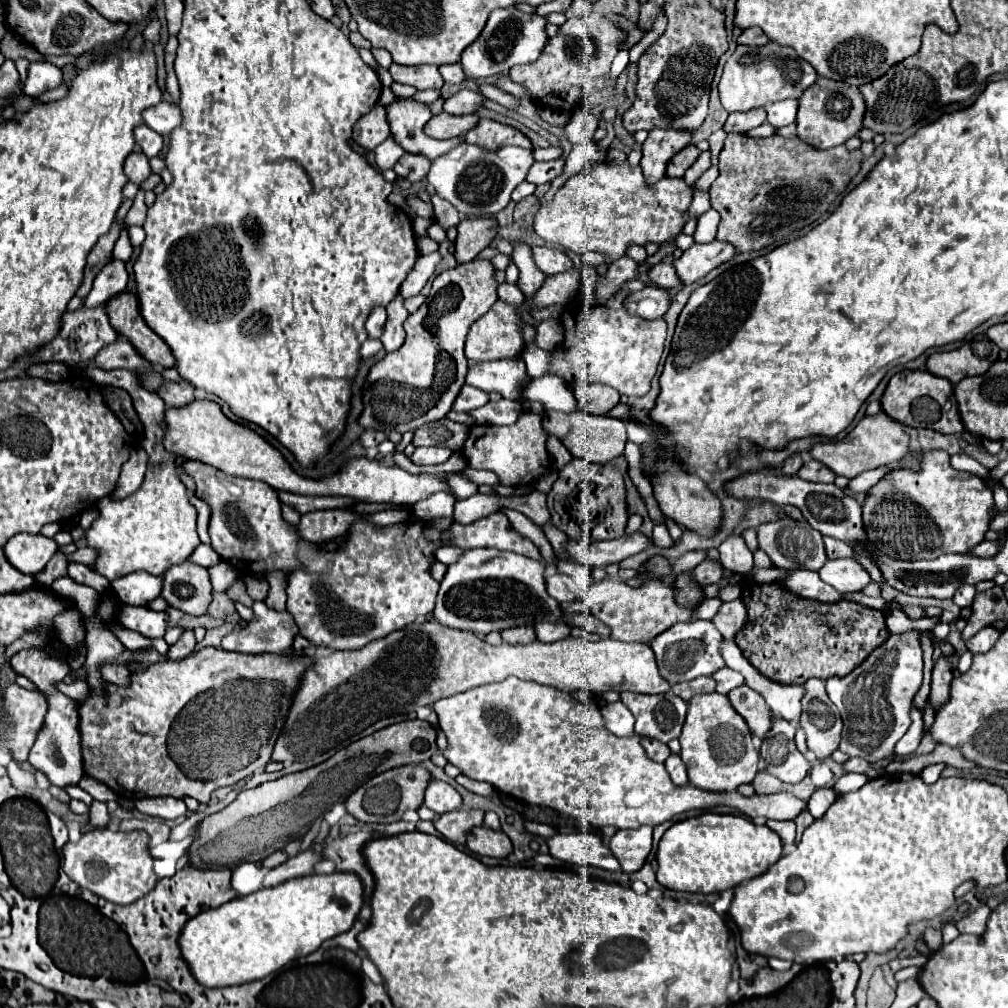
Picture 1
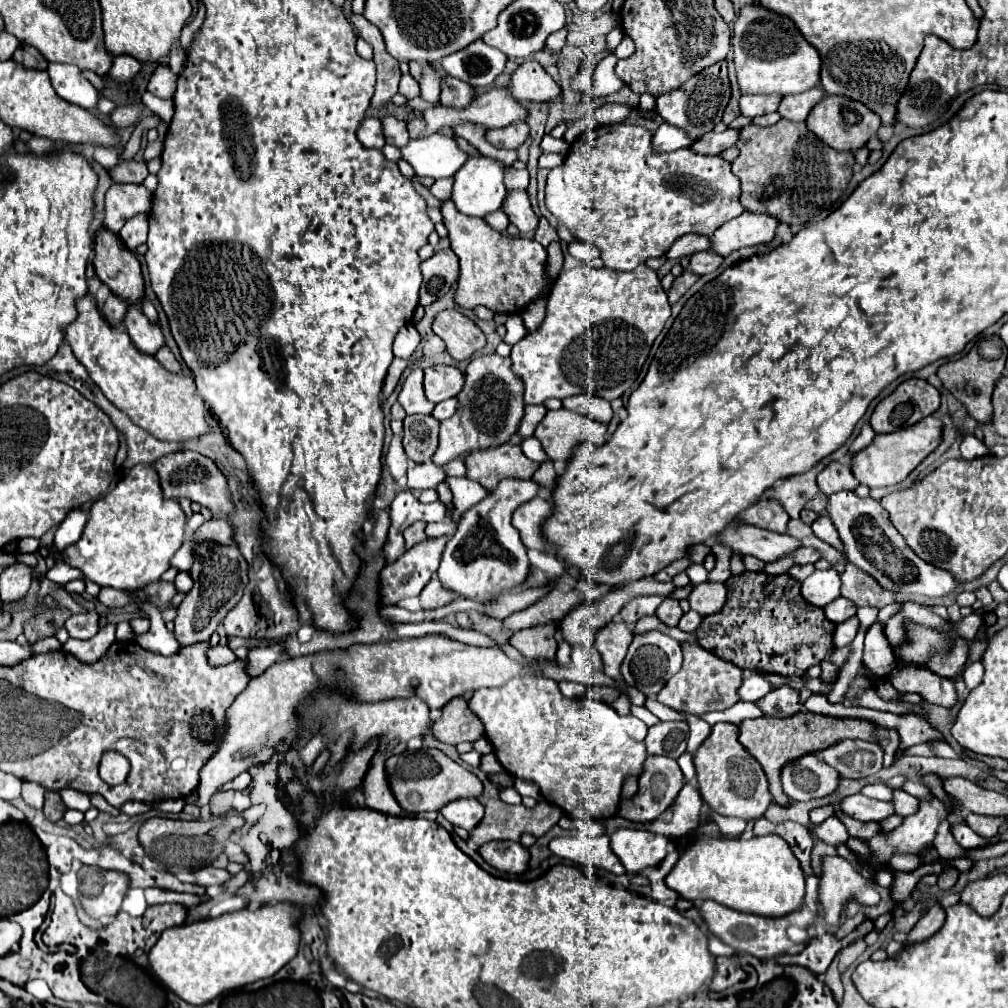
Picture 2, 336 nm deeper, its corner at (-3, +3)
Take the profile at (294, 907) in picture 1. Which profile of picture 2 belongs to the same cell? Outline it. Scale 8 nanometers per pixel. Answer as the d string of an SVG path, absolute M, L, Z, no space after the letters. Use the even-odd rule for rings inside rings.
M276 904L168 928L148 952L151 974L188 1004L208 1004L222 992L270 978L288 964L298 952L298 914L292 904Z

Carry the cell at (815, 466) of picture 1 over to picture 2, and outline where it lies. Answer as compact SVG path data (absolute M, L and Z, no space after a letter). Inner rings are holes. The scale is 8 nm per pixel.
M830 462L818 474L818 486L824 494L834 494L840 490L854 490L858 486L850 464L846 462Z

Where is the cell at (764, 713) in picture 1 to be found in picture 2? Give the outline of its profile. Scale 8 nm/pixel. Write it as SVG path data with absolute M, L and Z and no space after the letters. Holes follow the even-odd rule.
M784 684L766 694L764 698L758 700L758 706L766 716L776 716L776 718L788 718L796 712L800 712L800 696L798 690Z

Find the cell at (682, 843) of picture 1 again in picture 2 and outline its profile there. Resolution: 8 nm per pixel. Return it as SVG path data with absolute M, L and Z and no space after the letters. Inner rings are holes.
M758 836L750 840L738 840L738 838L712 838L710 842L696 840L694 846L690 846L678 860L676 868L666 878L668 888L678 892L686 900L714 900L718 904L724 904L728 908L734 908L738 912L748 912L756 916L768 916L768 918L780 918L784 914L790 914L802 906L804 890L806 890L806 878L796 862L790 846L780 836Z

